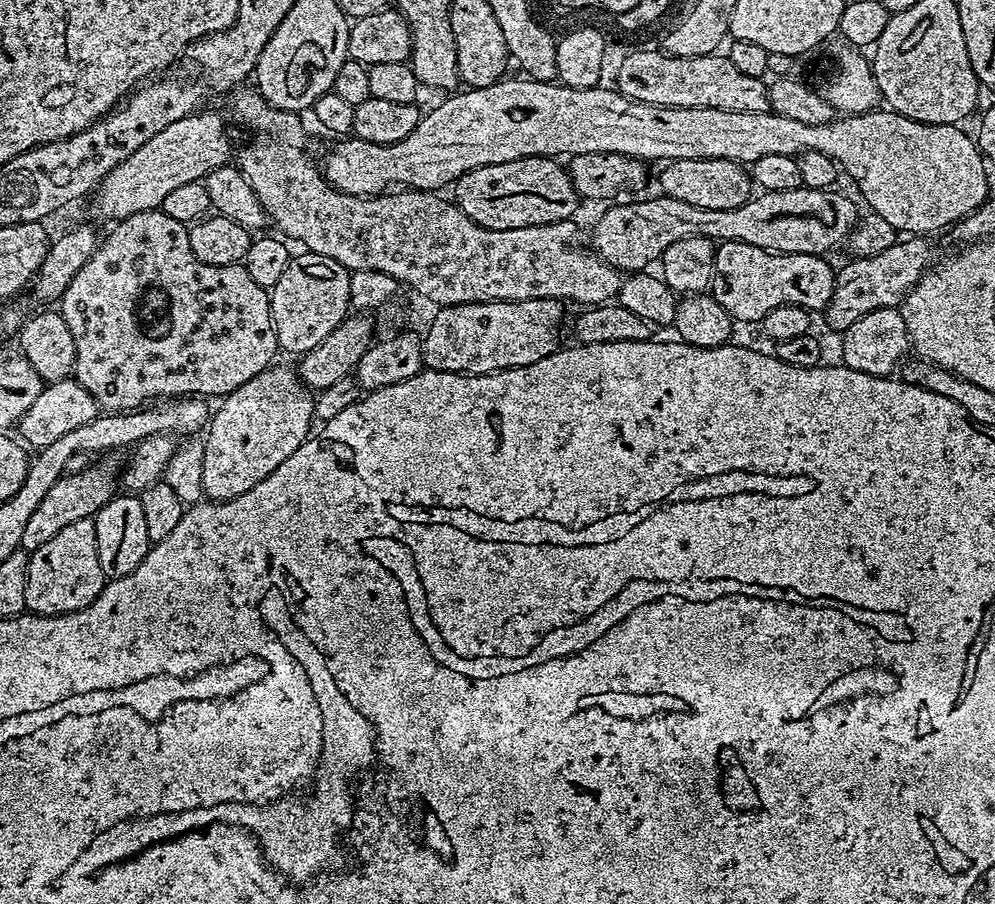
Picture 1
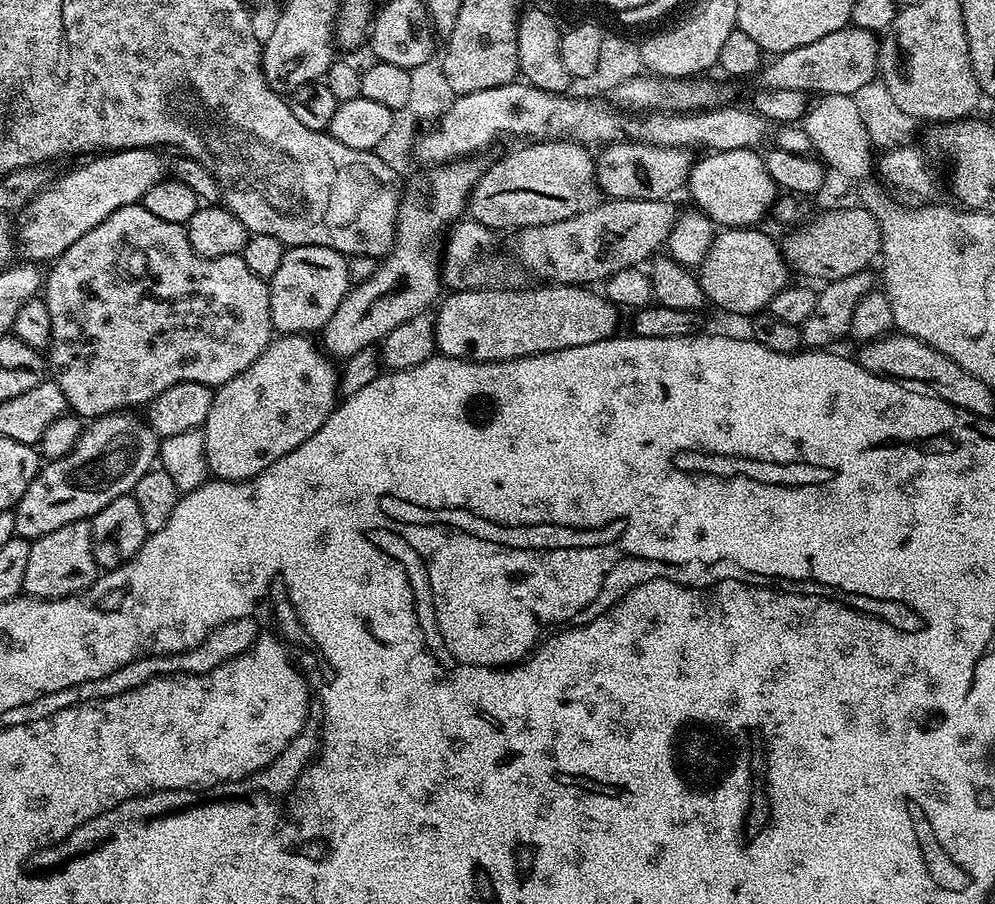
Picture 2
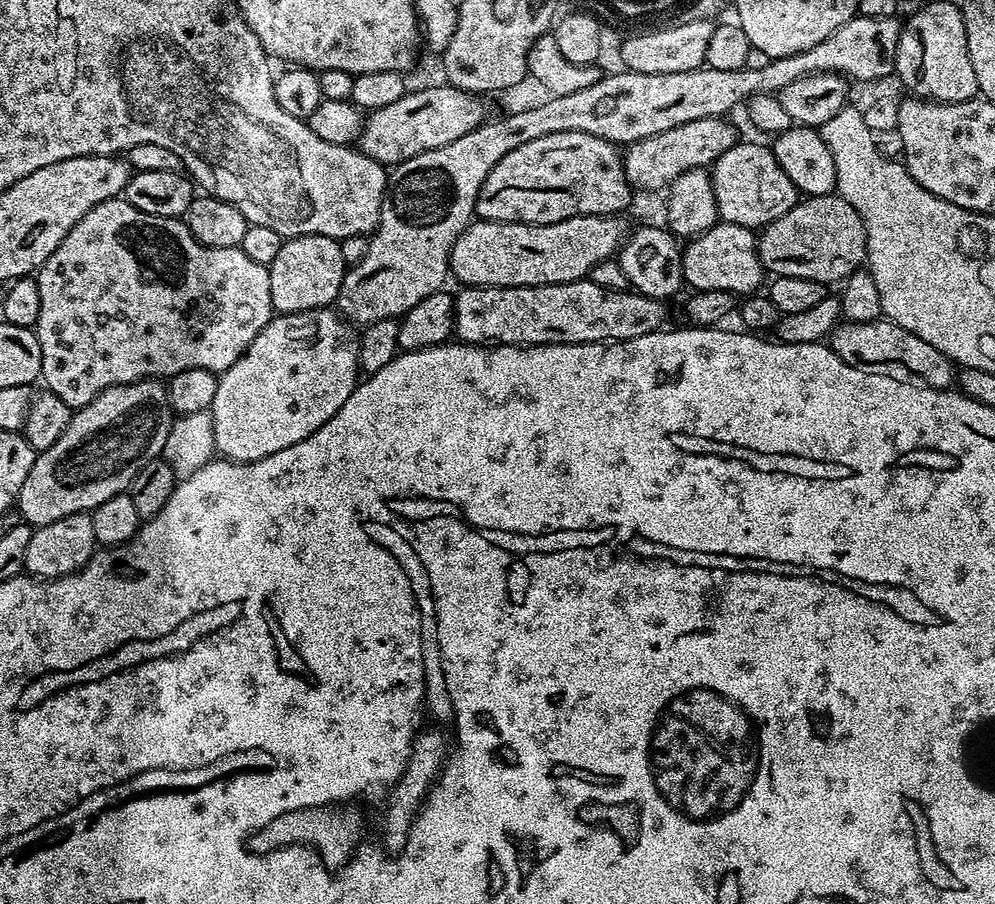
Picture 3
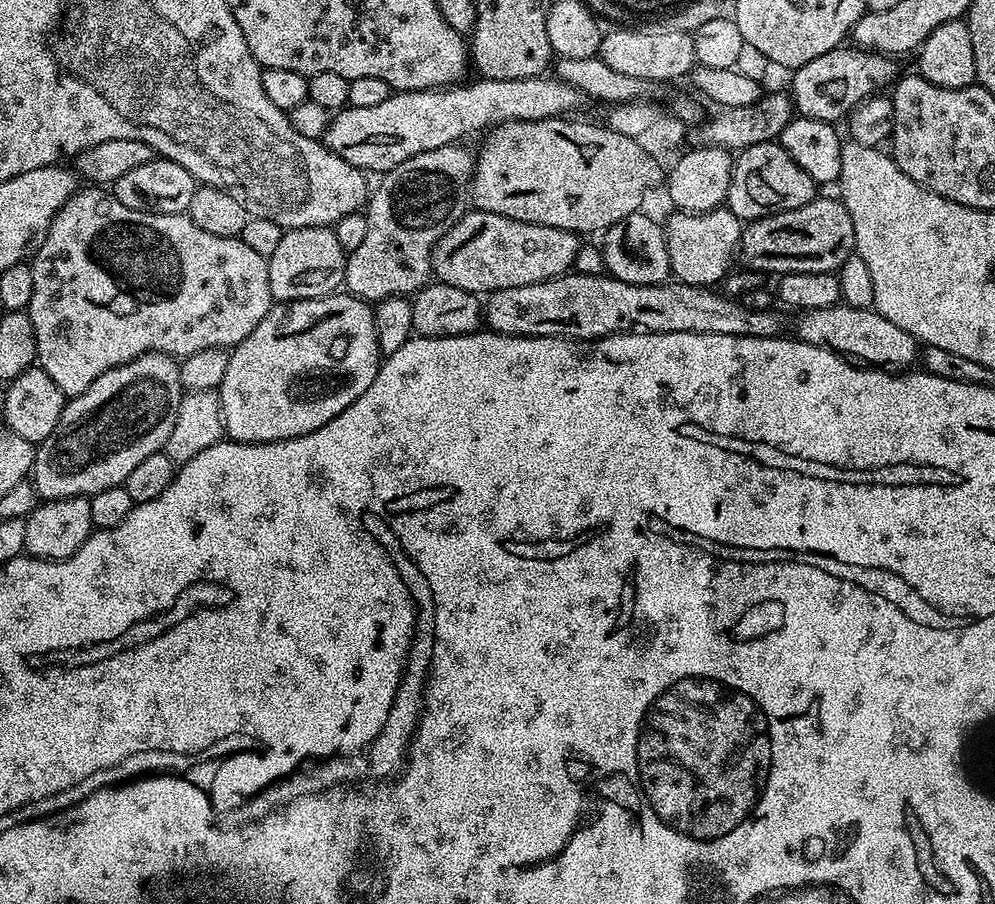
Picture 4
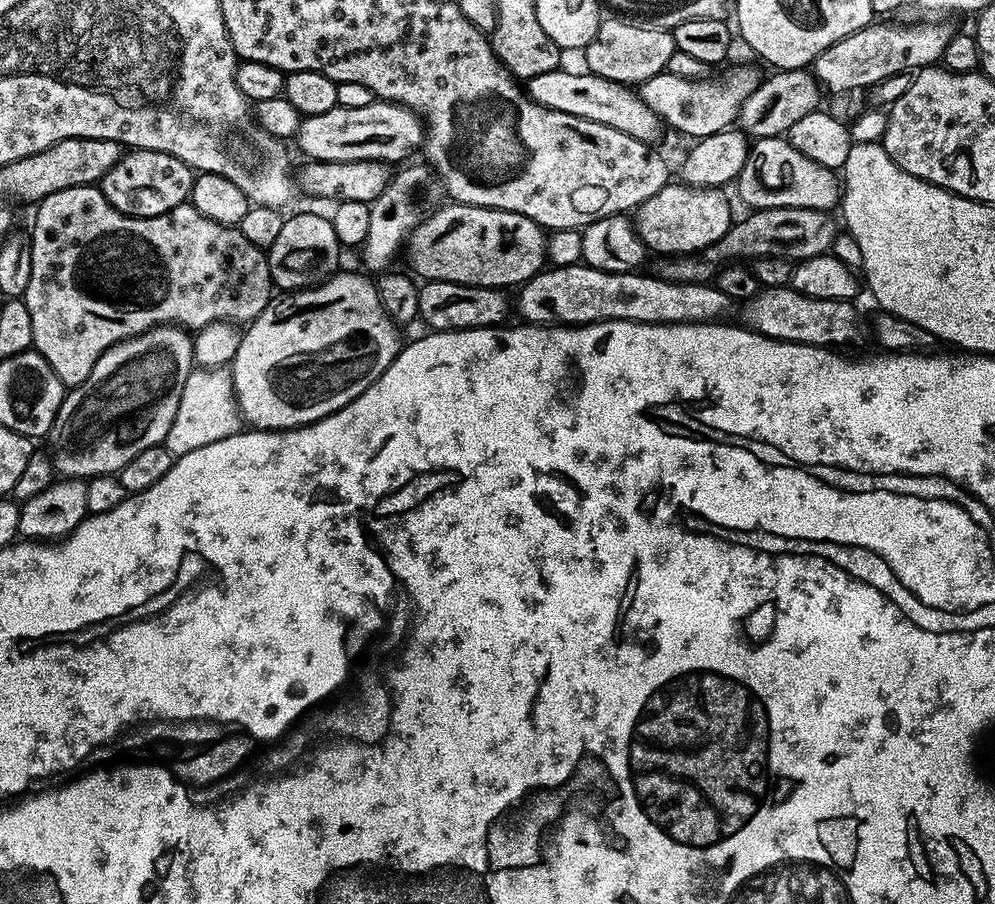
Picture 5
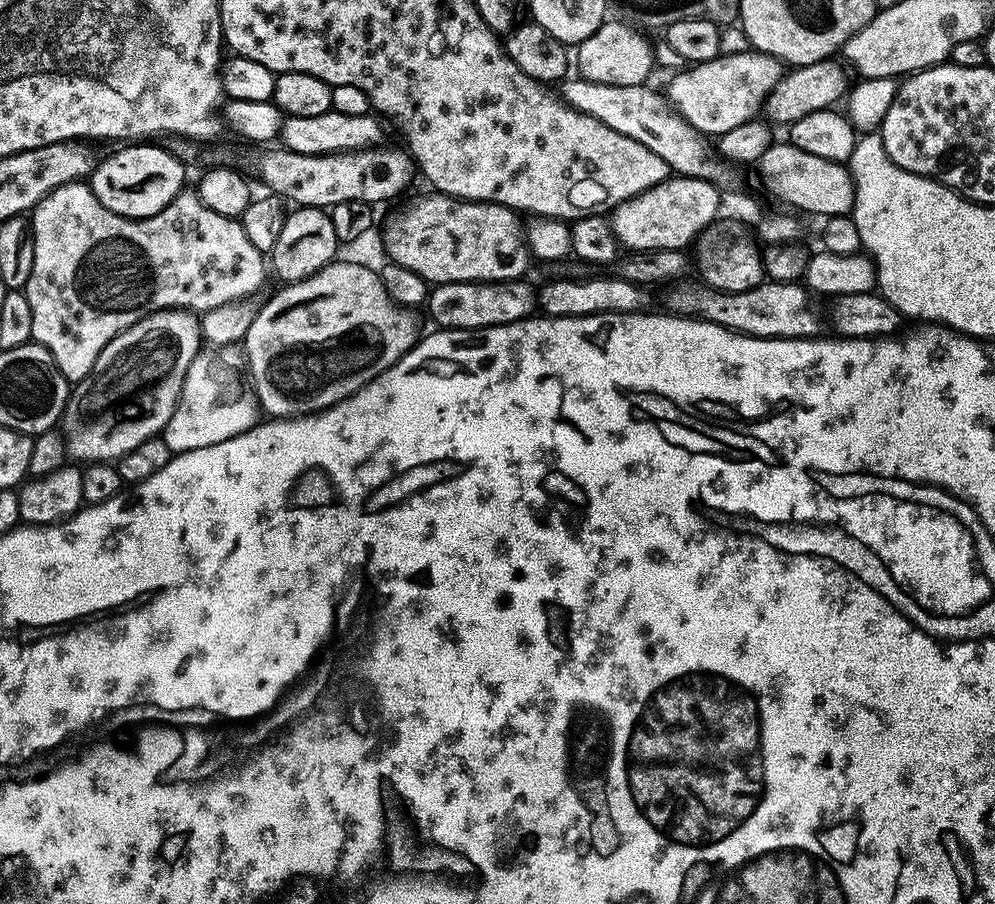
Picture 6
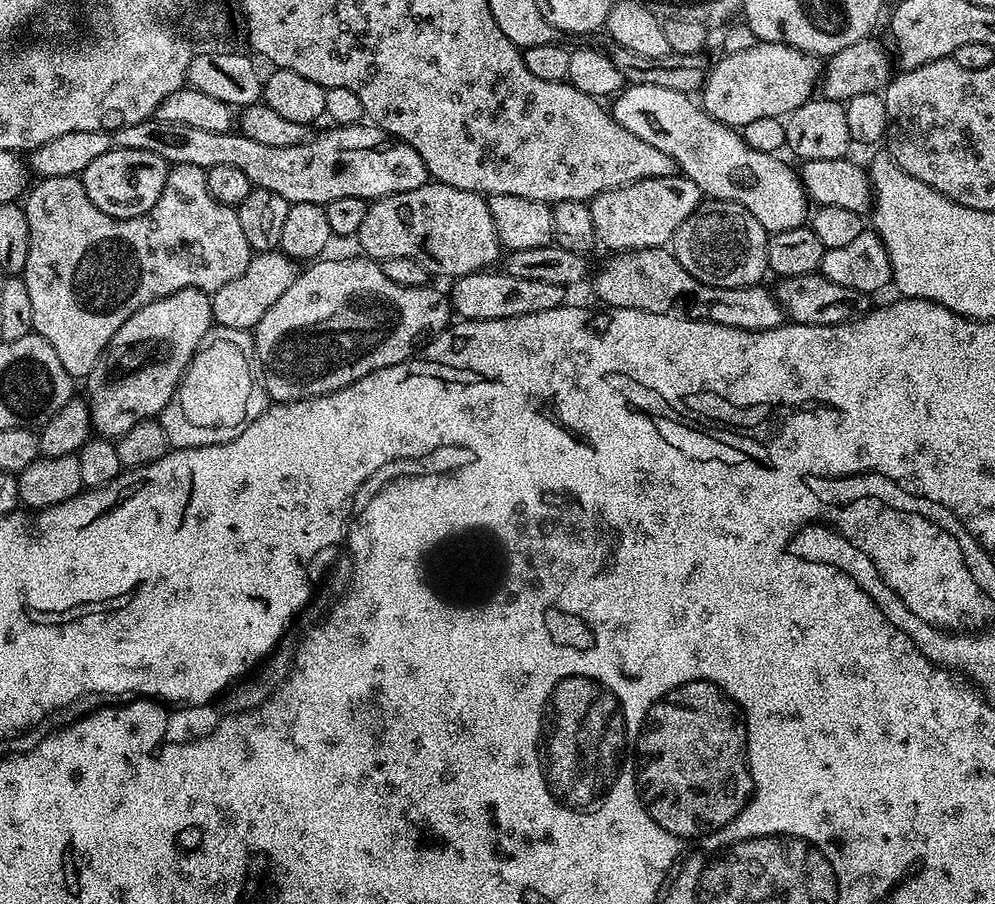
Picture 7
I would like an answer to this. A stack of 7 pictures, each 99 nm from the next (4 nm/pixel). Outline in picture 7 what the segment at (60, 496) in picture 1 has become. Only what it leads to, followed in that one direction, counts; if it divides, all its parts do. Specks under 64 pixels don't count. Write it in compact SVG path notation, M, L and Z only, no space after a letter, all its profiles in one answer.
M197 288L178 290L166 298L158 298L142 310L138 310L125 324L110 338L108 345L104 347L104 353L98 358L94 370L86 377L88 384L88 413L92 419L93 429L101 437L119 438L126 435L138 422L143 420L155 420L163 412L170 398L175 394L180 380L200 349L205 334L214 326L212 318L212 297L207 292Z

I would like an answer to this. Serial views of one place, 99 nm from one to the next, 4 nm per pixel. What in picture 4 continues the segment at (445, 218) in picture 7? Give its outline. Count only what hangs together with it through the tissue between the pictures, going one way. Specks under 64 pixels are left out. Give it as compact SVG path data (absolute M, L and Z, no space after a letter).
M469 210L458 223L450 226L450 230L442 234L442 238L436 244L432 245L432 276L441 284L458 286L458 290L477 294L497 292L514 286L530 286L565 275L575 265L581 243L581 237L577 233L567 232L561 228L527 224L493 212Z

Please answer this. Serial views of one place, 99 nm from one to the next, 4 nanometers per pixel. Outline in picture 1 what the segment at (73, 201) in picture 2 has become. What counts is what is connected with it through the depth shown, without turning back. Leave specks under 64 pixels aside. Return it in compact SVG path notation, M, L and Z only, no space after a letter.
M197 110L178 122L170 122L166 130L154 134L150 142L138 146L126 162L118 162L110 174L106 174L94 192L96 212L107 222L119 222L130 218L130 214L155 212L162 198L170 194L177 186L195 180L203 181L210 170L229 163L234 156L232 140L228 137L228 128L216 112Z

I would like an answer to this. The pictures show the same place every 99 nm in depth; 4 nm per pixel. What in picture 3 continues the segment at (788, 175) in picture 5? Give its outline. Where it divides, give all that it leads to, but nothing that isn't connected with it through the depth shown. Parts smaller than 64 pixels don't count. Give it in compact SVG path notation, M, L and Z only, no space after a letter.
M736 143L711 165L710 175L720 220L725 224L737 224L743 228L760 230L765 225L782 218L798 201L794 182L786 178L786 170L778 166L778 158L774 158L772 149L767 143Z

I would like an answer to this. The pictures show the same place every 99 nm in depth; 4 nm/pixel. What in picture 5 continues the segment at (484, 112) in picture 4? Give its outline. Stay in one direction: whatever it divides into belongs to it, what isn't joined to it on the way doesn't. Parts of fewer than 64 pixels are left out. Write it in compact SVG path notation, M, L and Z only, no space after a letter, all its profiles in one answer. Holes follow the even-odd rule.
M557 70L538 74L526 81L526 95L533 104L550 111L572 114L578 118L586 118L590 122L602 122L614 130L622 130L622 134L630 134L645 142L652 142L656 131L662 128L662 121L629 87L615 84L601 76L593 76L587 71L564 72ZM373 102L370 106L358 106L357 108L337 107L334 110L326 110L326 114L314 114L303 119L300 125L298 142L300 148L312 162L325 160L326 162L358 162L359 160L380 160L393 162L392 160L407 161L412 148L425 143L426 128L421 117L417 116L410 108L403 104L391 102Z

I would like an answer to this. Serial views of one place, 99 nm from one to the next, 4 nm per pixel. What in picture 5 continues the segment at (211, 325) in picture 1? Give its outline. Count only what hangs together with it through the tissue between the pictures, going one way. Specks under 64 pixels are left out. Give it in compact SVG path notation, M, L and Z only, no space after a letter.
M87 184L77 188L58 190L47 198L39 201L36 212L36 221L32 224L30 239L32 241L32 261L30 262L30 286L26 286L26 294L22 297L26 310L30 310L30 322L34 325L32 348L50 362L50 370L58 374L58 378L65 386L75 386L86 382L90 378L90 370L106 350L114 345L131 339L132 336L141 336L152 328L161 326L175 326L183 330L199 330L211 324L228 324L231 326L247 326L256 320L273 303L274 285L267 255L250 238L240 233L239 227L210 222L192 203L179 204L161 216L127 216L120 212L105 198L99 187Z

